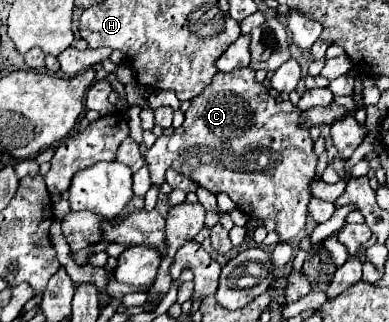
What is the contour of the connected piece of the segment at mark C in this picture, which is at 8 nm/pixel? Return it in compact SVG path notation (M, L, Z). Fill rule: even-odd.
M244 67L230 73L216 73L212 83L190 101L190 109L186 111L182 127L176 129L170 137L158 137L156 143L146 151L144 159L152 185L160 187L164 183L164 173L172 167L214 195L224 191L244 215L258 221L274 219L278 225L276 233L280 235L280 241L292 241L306 225L308 203L312 199L310 183L318 179L318 157L314 153L314 141L310 133L300 127L300 117L302 111L296 105L292 105L288 99L274 99L268 89L254 79L254 69Z

